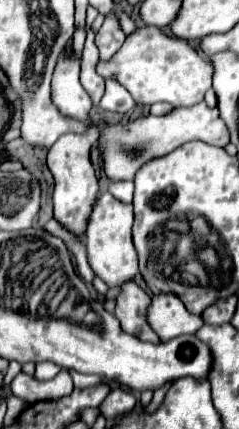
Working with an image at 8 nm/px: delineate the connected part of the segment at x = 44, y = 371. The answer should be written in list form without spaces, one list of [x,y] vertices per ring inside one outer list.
[[[41,361],[41,363],[37,363],[33,377],[35,377],[37,381],[49,381],[49,379],[53,379],[59,371],[61,371],[59,365],[55,365],[55,363],[51,363],[51,361]]]

